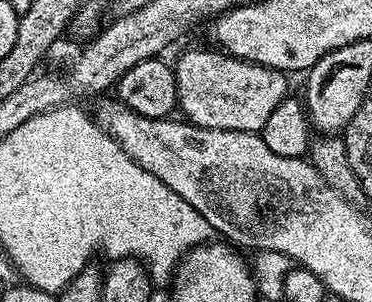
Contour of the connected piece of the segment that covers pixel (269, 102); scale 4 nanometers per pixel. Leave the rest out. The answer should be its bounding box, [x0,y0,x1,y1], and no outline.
[175,52,289,134]

